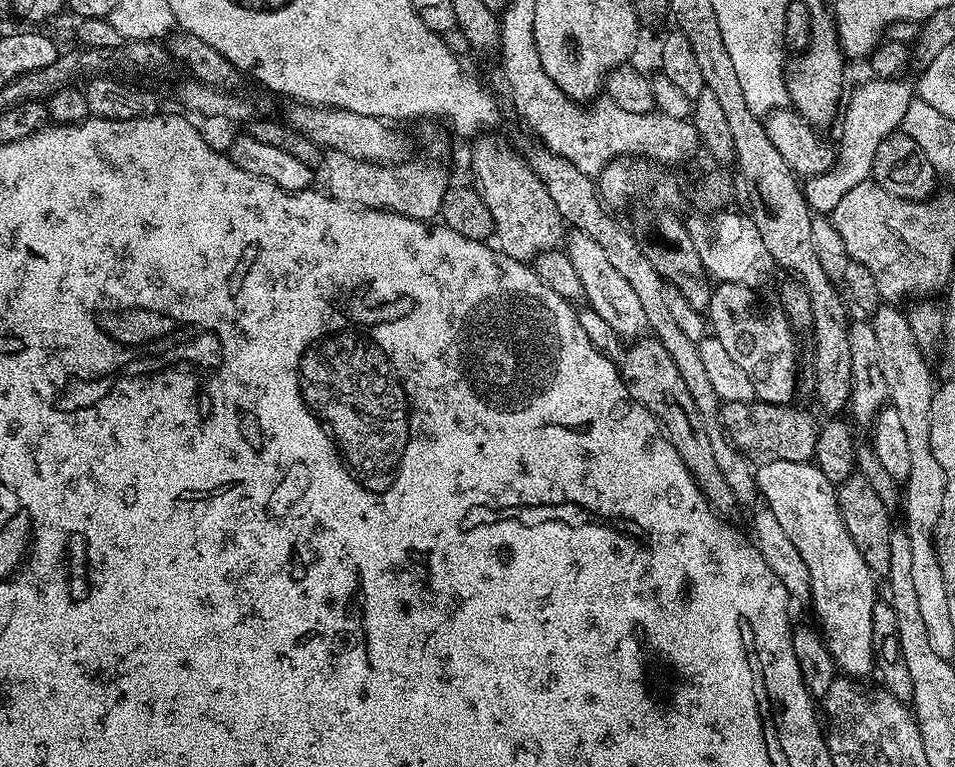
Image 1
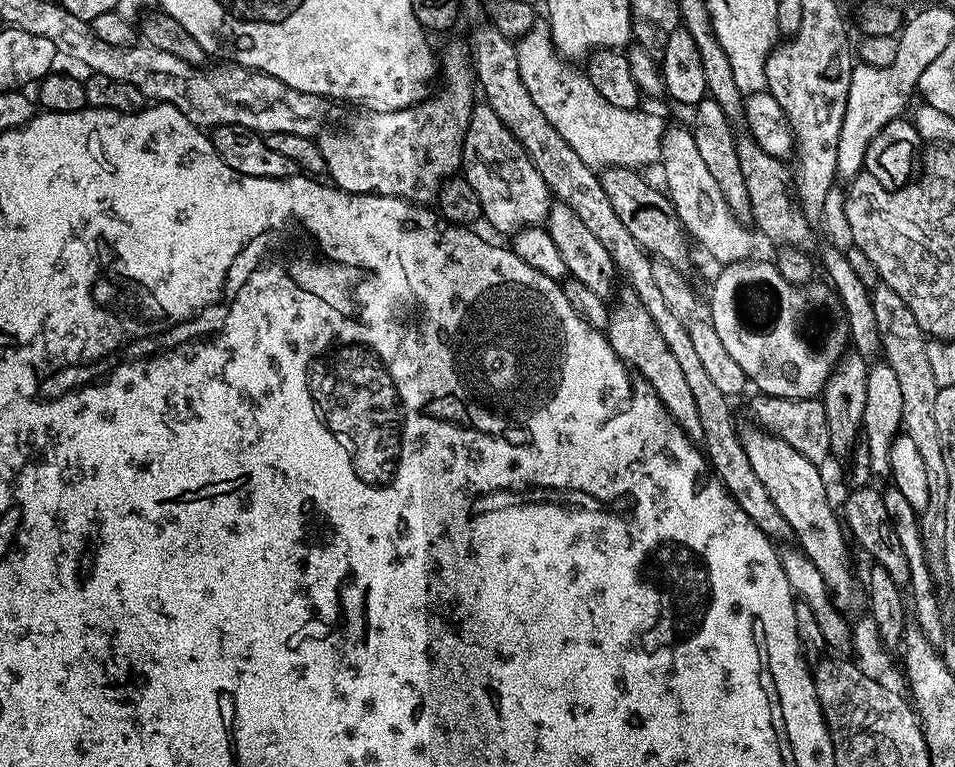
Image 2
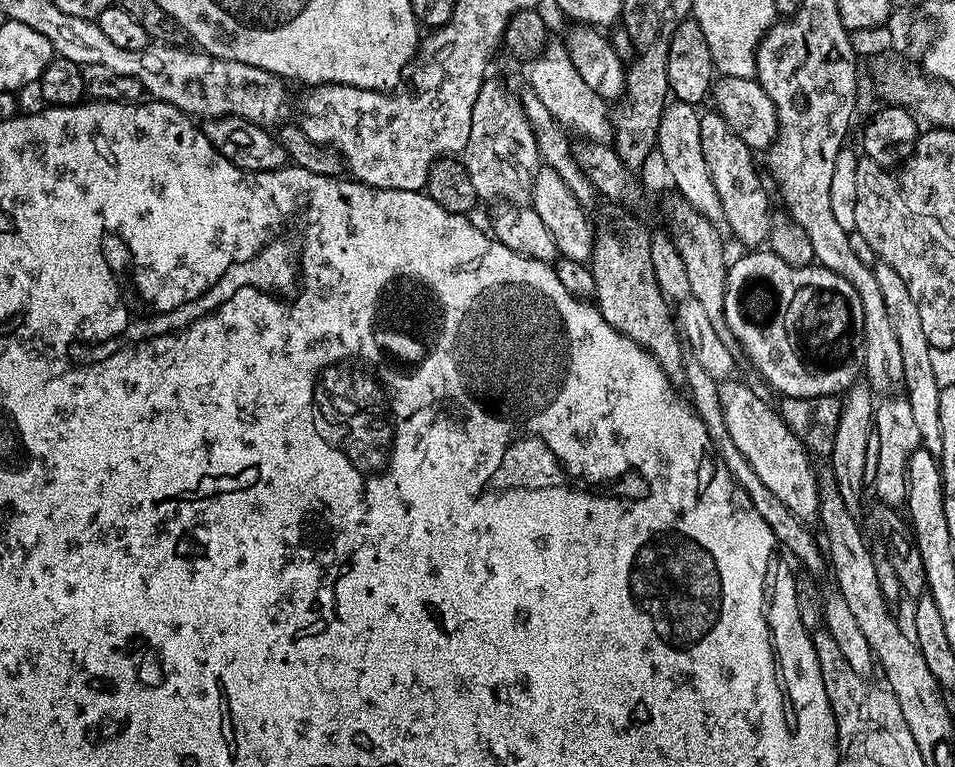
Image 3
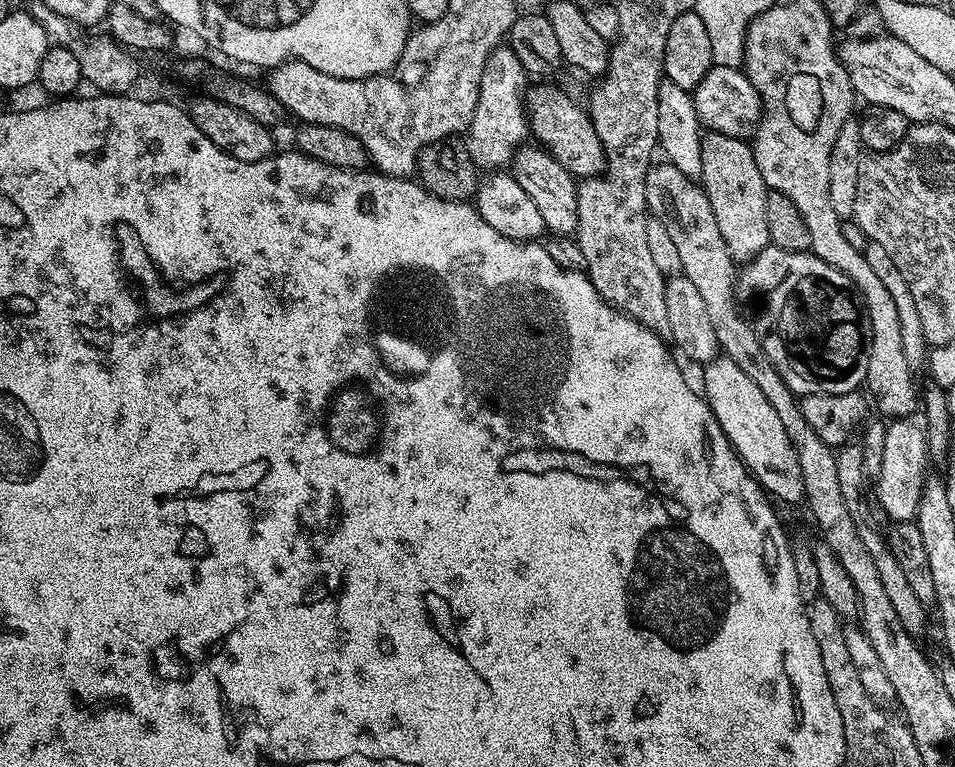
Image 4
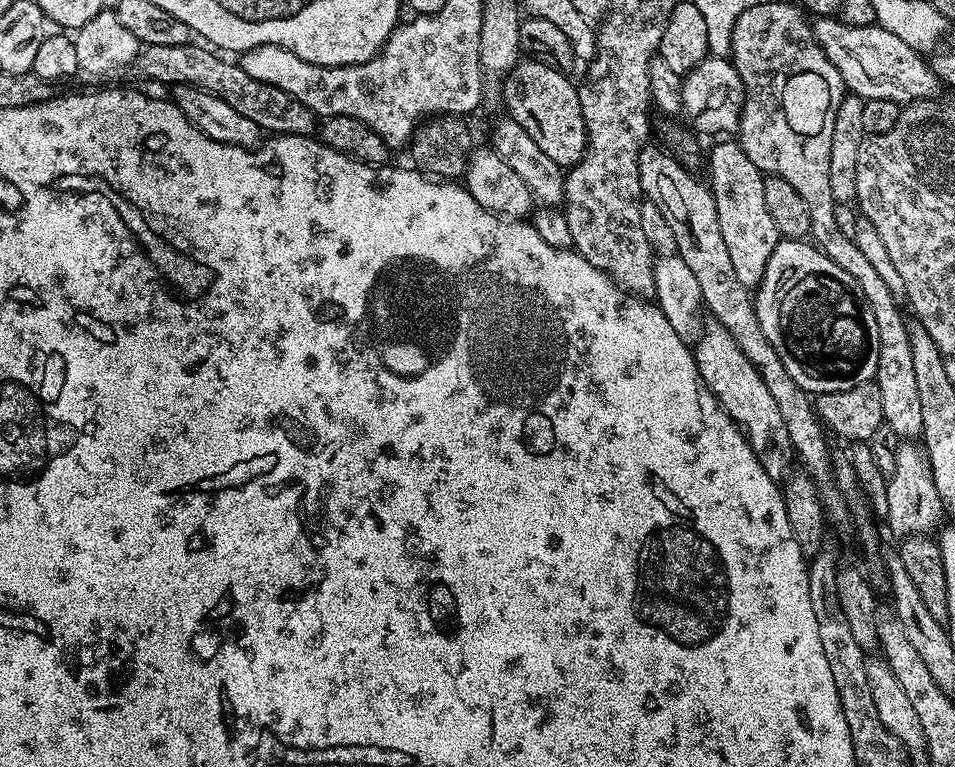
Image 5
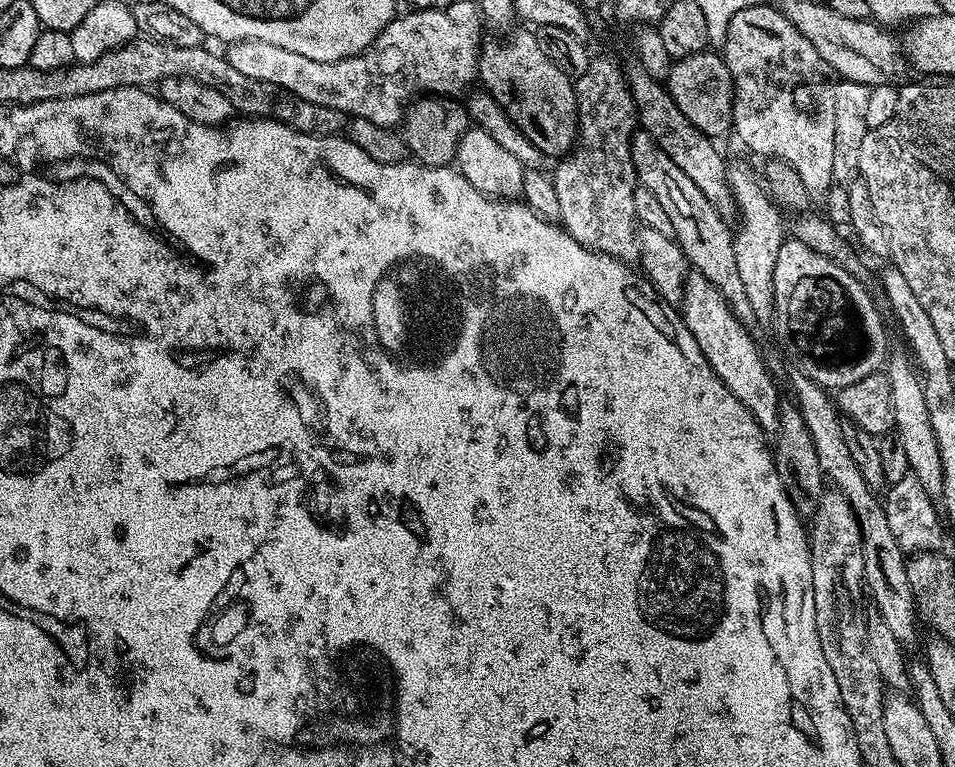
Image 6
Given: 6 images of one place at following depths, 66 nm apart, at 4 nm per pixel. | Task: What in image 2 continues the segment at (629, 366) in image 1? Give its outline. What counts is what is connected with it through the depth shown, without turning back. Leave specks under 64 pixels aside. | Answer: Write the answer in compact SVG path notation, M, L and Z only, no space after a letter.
M625 292L624 304L613 307L608 318L606 335L610 346L619 354L621 360L631 365L637 373L640 371L644 375L641 377L660 395L666 410L680 423L681 428L689 436L699 438L702 434L702 422L698 422L698 406L694 402L686 378L682 375L682 369L678 367L678 361L675 360L674 354L670 354L670 346L666 344L666 338L662 338L662 333L652 321L646 306L635 292Z

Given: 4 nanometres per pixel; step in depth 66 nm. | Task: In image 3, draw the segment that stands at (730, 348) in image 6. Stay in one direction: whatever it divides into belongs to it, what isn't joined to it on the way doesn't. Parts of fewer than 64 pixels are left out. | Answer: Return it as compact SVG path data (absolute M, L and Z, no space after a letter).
M729 378L720 384L722 415L726 418L726 430L734 438L734 446L742 450L746 462L762 478L777 498L798 519L812 522L819 517L820 481L817 469L812 469L809 453L804 443L786 426L775 407L772 408L752 388L747 388L737 378Z

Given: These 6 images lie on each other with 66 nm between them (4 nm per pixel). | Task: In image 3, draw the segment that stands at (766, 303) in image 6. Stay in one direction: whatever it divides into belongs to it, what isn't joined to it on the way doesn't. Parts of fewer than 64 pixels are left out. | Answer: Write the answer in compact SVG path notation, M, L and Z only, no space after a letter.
M715 110L706 111L700 117L700 129L702 130L702 155L706 158L706 170L710 170L710 178L714 182L714 190L718 190L718 202L722 202L723 223L728 224L733 234L741 240L744 246L760 246L768 239L770 211L768 212L768 194L764 190L764 184L756 173L754 153L751 148L734 134L734 130Z

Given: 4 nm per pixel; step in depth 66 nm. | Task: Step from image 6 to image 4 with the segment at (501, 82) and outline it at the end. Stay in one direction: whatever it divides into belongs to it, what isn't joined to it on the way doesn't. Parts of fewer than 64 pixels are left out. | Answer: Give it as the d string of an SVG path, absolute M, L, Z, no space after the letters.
M536 82L536 85L533 88L531 85L526 92L528 126L534 140L536 136L535 143L562 166L566 166L572 176L599 176L606 168L602 138L598 138L594 130L591 115L581 108L566 93L558 88L551 88L548 82Z

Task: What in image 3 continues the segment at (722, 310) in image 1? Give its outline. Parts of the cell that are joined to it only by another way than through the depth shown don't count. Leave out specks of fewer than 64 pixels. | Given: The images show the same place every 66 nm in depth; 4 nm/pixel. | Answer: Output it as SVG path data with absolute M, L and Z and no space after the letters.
M771 250L745 252L745 256L728 264L724 313L726 326L730 326L737 345L744 347L761 378L781 397L836 396L851 388L864 367L864 335L862 302L850 282L829 268L792 266Z

